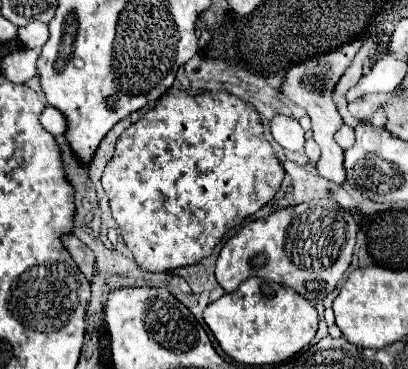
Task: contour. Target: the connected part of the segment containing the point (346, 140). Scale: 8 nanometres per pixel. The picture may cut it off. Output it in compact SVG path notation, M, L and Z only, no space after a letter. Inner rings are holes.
M341 126L337 132L335 132L335 140L337 140L337 144L343 148L343 150L347 150L347 148L351 148L353 144L355 144L355 130L351 128L351 126Z

